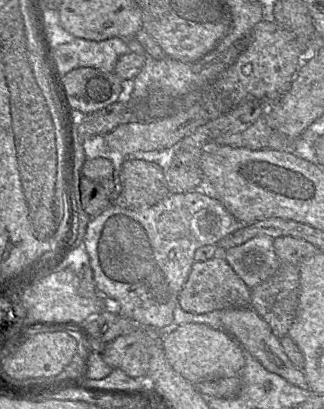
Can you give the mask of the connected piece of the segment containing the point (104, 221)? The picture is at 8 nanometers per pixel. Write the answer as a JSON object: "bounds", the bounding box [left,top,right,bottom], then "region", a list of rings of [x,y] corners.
{"bounds":[84,189,245,329],"region":[[[197,189],[169,194],[155,205],[137,209],[111,204],[96,217],[92,217],[84,242],[95,286],[106,299],[116,305],[120,314],[144,327],[170,329],[175,326],[173,312],[178,303],[178,295],[195,262],[196,250],[205,245],[217,244],[227,234],[242,226],[245,225],[228,212],[219,200]]]}

